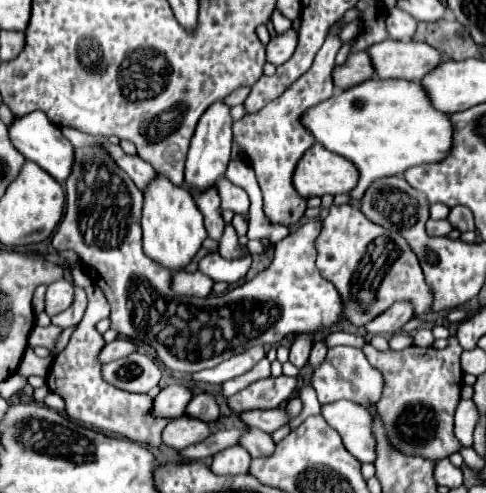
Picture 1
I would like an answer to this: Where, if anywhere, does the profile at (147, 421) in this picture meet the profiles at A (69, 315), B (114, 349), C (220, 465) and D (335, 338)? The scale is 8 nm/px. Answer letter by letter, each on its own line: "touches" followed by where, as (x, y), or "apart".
A: touches (85, 308)
B: touches (99, 352)
C: apart
D: apart

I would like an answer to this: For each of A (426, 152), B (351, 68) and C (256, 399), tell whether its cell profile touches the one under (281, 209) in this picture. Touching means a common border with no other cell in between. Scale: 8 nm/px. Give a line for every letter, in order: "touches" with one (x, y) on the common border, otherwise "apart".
A: touches (307, 109)
B: touches (332, 79)
C: apart

